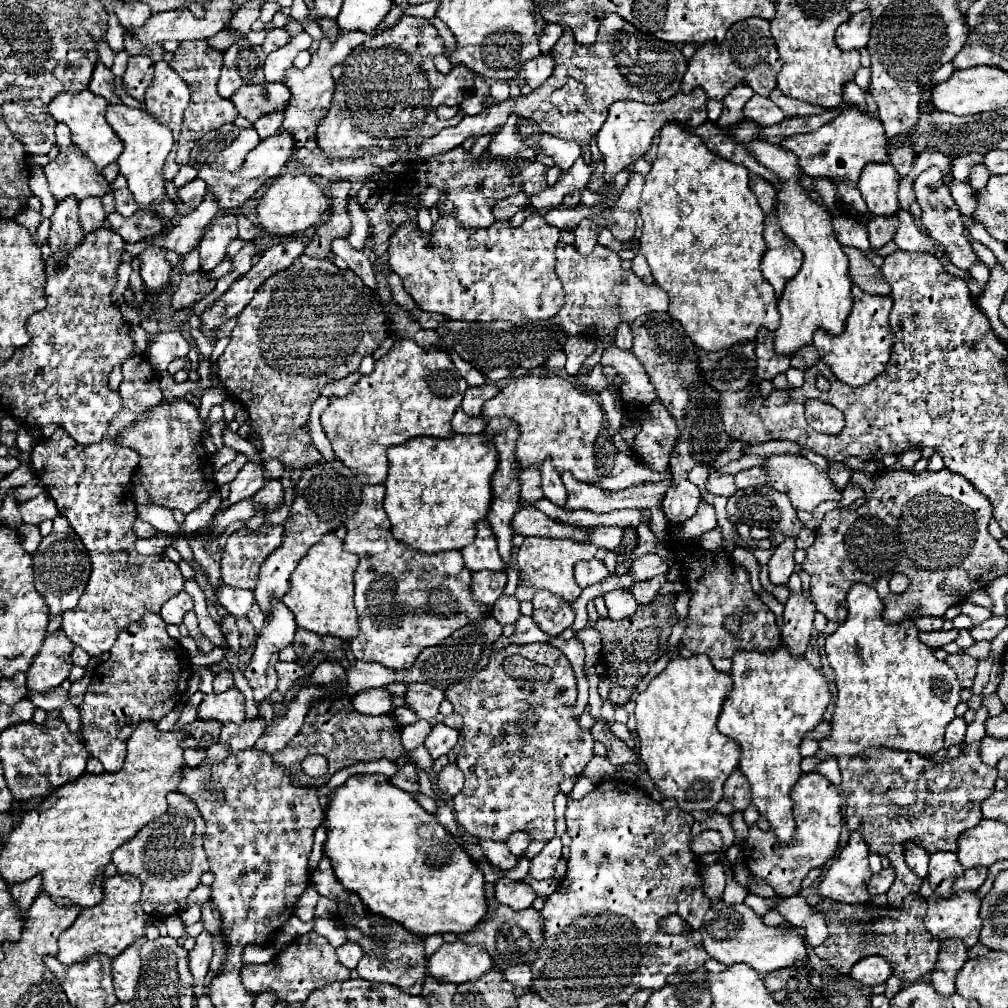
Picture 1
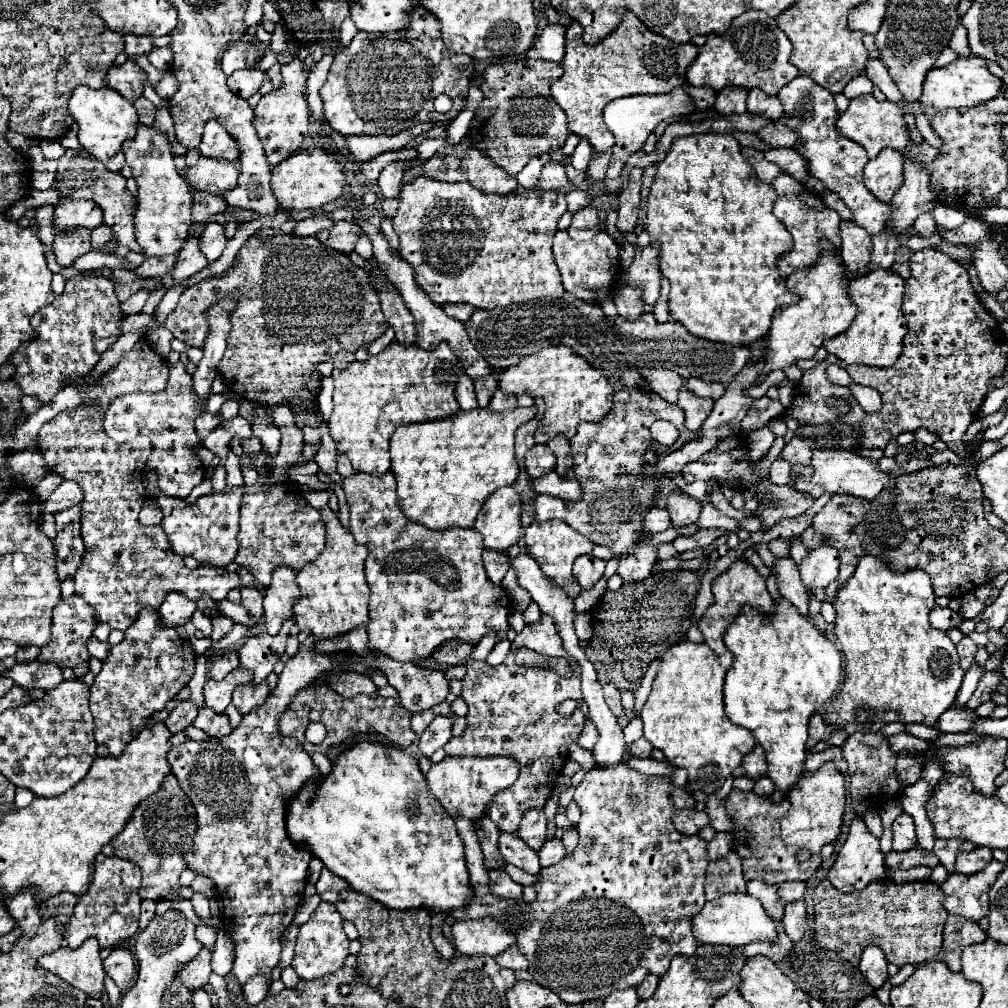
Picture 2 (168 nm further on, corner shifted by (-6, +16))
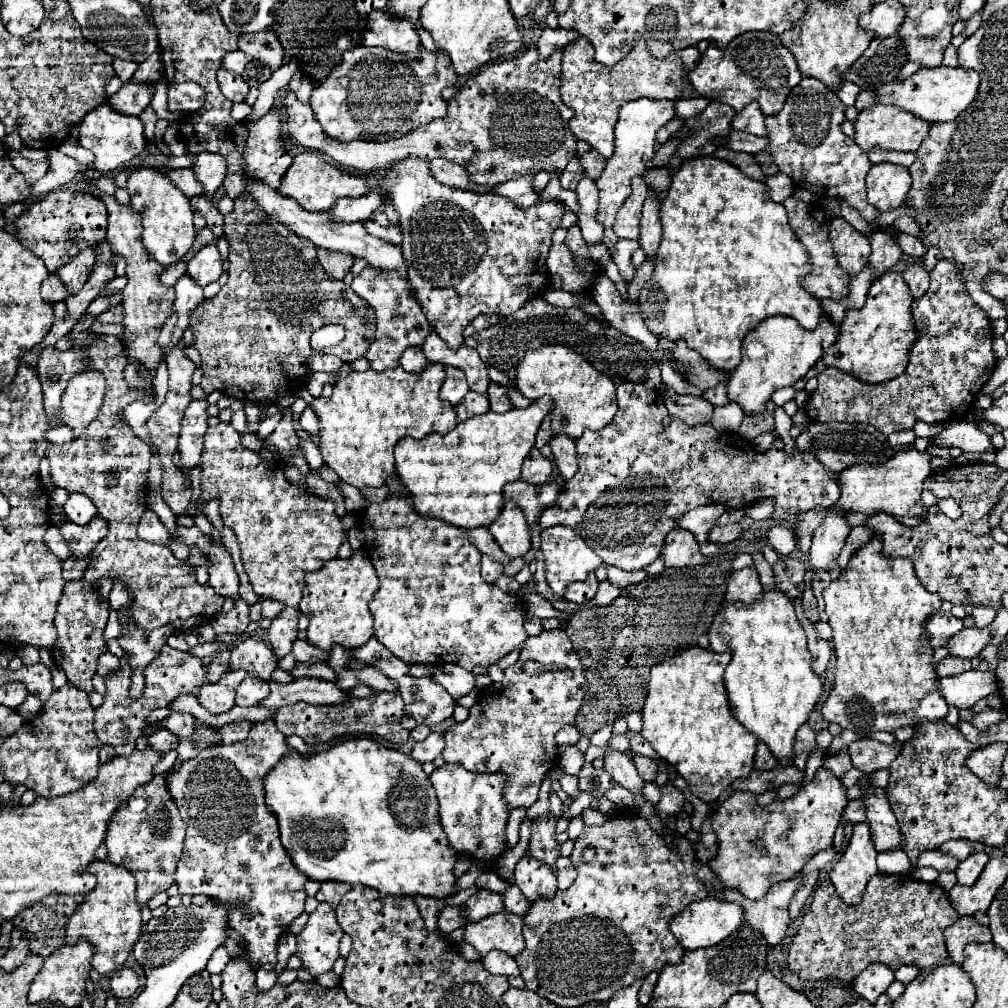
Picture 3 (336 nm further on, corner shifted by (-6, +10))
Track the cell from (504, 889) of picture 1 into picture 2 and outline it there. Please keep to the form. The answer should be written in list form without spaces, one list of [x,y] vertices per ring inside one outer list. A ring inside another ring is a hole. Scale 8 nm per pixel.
[[[490,870],[488,876],[490,876],[490,890],[494,892],[494,896],[502,896],[502,900],[522,898],[522,886],[516,884],[504,870]]]

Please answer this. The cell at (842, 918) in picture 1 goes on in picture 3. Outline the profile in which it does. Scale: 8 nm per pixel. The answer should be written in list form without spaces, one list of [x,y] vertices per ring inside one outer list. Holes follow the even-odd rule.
[[[876,874],[870,878],[864,898],[860,904],[850,906],[846,904],[834,890],[830,880],[824,880],[810,904],[810,910],[804,914],[798,934],[794,936],[788,952],[788,968],[806,980],[820,980],[820,978],[838,978],[850,984],[868,964],[882,962],[890,970],[898,970],[900,966],[916,966],[920,970],[934,968],[944,962],[946,946],[944,946],[944,928],[958,920],[958,912],[948,900],[948,894],[938,884],[926,884],[910,878],[910,874],[890,876],[890,874]]]

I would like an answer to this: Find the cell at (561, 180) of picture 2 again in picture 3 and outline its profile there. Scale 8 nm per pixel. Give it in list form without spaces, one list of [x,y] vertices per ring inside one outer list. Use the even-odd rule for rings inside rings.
[[[526,174],[516,180],[510,180],[502,186],[496,186],[494,192],[510,198],[516,206],[526,206],[526,208],[534,206],[540,200],[538,190],[534,190],[534,176],[532,174]]]

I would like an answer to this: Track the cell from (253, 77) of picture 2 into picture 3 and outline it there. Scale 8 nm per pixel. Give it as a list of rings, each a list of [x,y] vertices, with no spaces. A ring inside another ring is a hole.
[[[220,68],[220,70],[218,70],[218,82],[220,82],[222,94],[224,94],[230,102],[244,102],[244,100],[246,100],[246,94],[248,94],[250,86],[246,84],[244,78],[234,76],[232,72]]]

